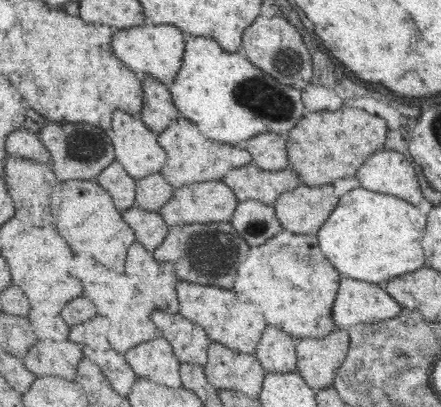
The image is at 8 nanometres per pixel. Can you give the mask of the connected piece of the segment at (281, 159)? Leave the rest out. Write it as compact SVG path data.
M264 132L241 143L252 155L252 164L267 171L291 169L286 151L286 135Z

